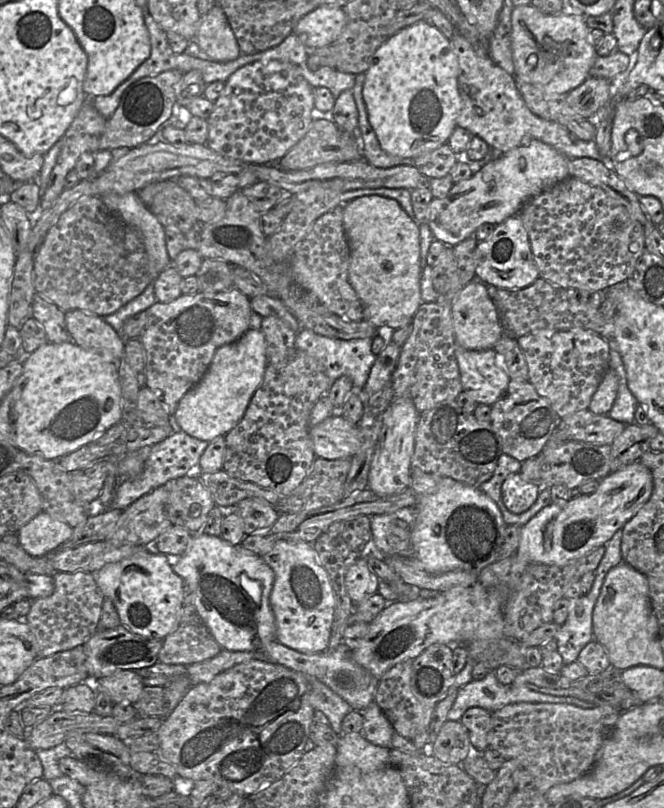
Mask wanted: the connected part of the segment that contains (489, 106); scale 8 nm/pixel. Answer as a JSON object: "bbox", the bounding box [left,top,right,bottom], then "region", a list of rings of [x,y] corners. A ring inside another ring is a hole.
{"bbox":[450,30,603,161],"region":[[[457,30],[450,42],[459,66],[458,91],[461,98],[461,110],[457,118],[457,126],[482,138],[490,149],[497,149],[502,153],[528,144],[532,139],[537,139],[552,146],[568,158],[587,157],[602,161],[603,157],[594,140],[572,141],[570,131],[566,127],[534,114],[517,89],[514,77],[498,66],[489,56],[479,56]]]}

